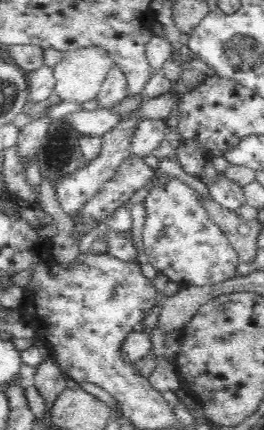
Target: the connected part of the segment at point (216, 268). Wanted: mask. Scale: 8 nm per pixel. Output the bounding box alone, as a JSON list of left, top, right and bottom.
[142,174,239,287]

